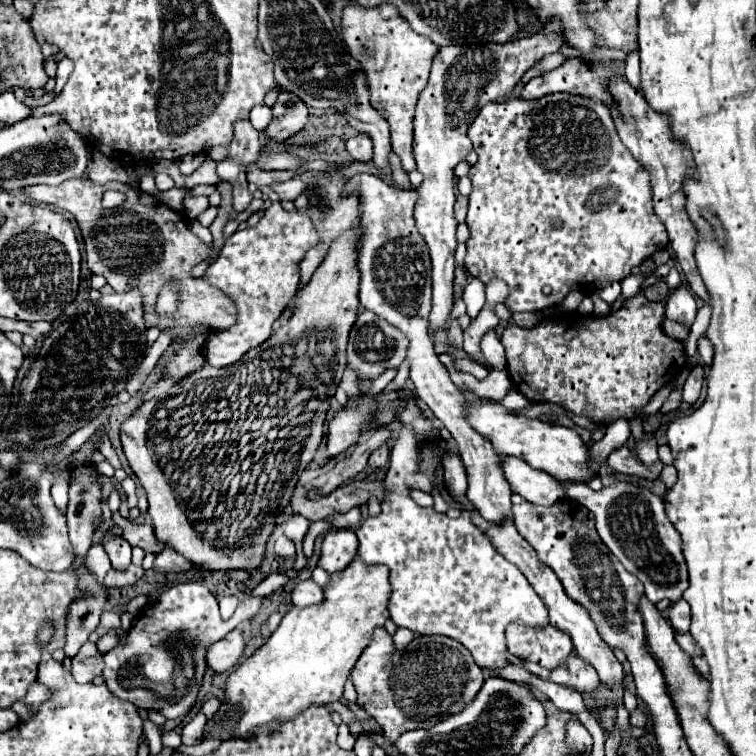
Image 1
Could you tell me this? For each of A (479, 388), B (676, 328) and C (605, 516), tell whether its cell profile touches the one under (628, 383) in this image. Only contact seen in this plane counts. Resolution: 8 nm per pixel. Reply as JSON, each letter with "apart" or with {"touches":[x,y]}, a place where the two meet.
{"A":{"touches":[509,377]},"B":{"touches":[668,335]},"C":"apart"}

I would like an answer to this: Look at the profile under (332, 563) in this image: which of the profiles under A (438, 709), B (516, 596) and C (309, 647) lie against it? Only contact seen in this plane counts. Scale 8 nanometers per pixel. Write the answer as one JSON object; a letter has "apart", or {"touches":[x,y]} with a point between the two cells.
{"A":"apart","B":{"touches":[357,541]},"C":{"touches":[344,567]}}

